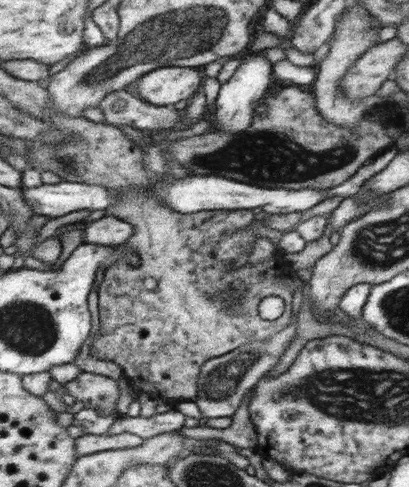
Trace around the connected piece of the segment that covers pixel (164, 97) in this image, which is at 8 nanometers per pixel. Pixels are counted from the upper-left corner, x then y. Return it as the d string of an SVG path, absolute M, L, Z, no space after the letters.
M163 67L138 79L137 89L146 102L158 106L173 106L179 101L190 101L202 90L202 70L188 67Z

